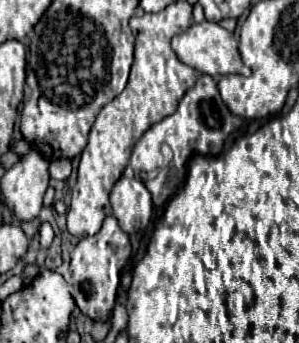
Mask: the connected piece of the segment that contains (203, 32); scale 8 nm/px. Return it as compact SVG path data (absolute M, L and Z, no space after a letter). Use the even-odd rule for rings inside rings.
M212 21L194 23L184 33L176 35L172 39L172 49L176 51L176 55L182 63L186 63L186 65L190 65L196 71L206 73L206 75L228 75L228 73L248 75L250 73L250 69L246 69L242 59L240 59L238 39L234 37L234 33L226 31L224 27L220 27L218 23L212 23Z

